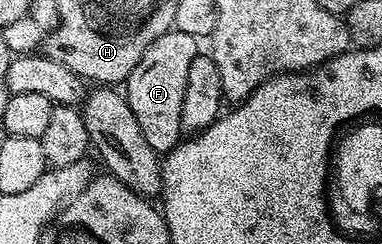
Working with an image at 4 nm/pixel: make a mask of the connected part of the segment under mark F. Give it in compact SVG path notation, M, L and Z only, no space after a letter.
M173 29L162 33L162 37L158 37L158 41L154 41L154 45L146 49L146 53L142 53L138 65L134 65L134 69L128 74L126 80L128 104L134 117L138 117L138 129L142 129L142 137L146 137L150 149L154 149L157 153L173 151L177 143L181 142L182 97L186 93L186 76L190 70L190 61L194 61L197 53L198 41L190 37L190 33L182 33Z

